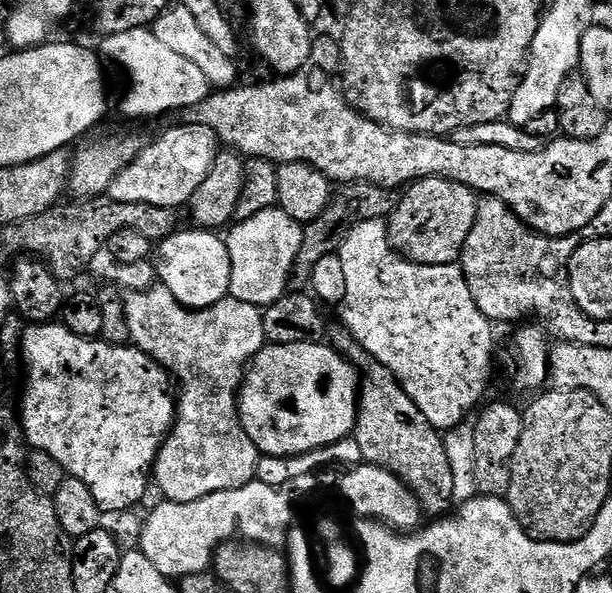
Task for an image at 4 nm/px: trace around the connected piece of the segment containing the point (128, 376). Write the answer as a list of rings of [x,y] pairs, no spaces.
[[[60,321],[33,323],[25,326],[24,340],[20,343],[20,350],[22,363],[24,359],[25,365],[28,366],[28,380],[24,383],[24,400],[20,403],[18,418],[27,446],[33,451],[50,453],[50,457],[54,457],[54,461],[58,461],[58,465],[62,465],[65,476],[82,481],[82,485],[86,485],[90,489],[90,493],[94,493],[94,501],[98,501],[101,512],[130,510],[147,493],[148,487],[150,491],[150,468],[155,464],[156,454],[159,453],[165,437],[172,430],[176,418],[174,383],[168,372],[134,345],[112,346],[101,338],[78,337],[78,333],[70,333],[70,329],[66,329],[63,322]]]

